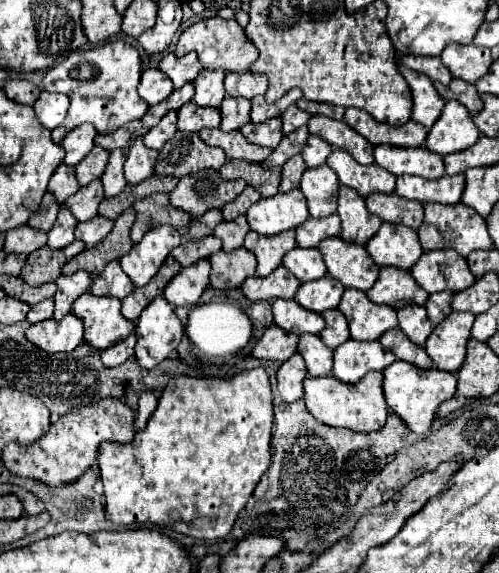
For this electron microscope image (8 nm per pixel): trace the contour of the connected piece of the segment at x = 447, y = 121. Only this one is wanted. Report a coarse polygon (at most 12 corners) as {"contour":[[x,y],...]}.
{"contour":[[447,102],[425,146],[447,156],[479,136],[469,110]]}

